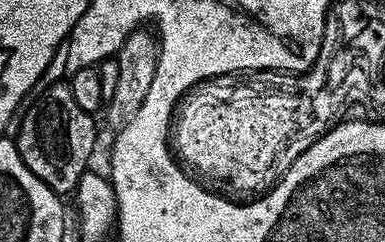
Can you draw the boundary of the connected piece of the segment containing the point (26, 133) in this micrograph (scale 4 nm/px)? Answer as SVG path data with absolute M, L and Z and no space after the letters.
M68 83L50 86L30 105L23 110L24 118L23 113L19 118L18 144L22 159L26 167L30 167L30 171L34 171L34 175L38 175L42 183L46 183L46 187L61 195L71 194L84 171L89 168L88 160L96 149L97 118L78 107L71 84Z

